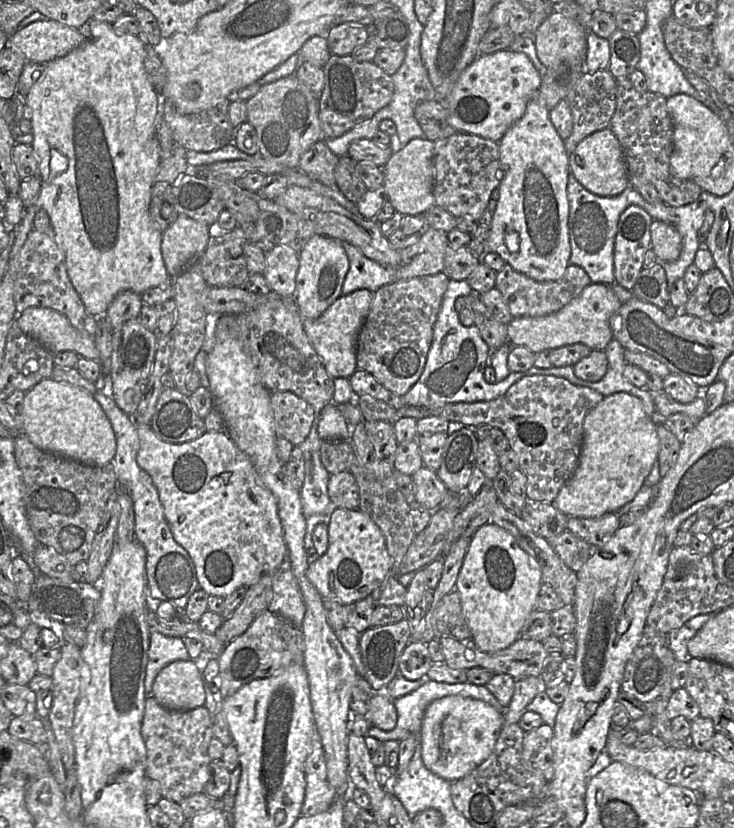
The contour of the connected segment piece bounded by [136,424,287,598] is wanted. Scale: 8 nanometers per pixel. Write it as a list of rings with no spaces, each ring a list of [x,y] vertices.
[[[136,424],[136,428],[140,441],[140,447],[136,457],[137,464],[150,475],[156,486],[159,500],[163,507],[164,517],[168,522],[173,538],[190,555],[195,565],[199,585],[208,595],[225,598],[239,587],[249,587],[255,584],[265,573],[277,570],[286,561],[287,547],[278,515],[276,497],[263,483],[249,458],[236,446],[225,431],[206,431],[201,437],[189,442],[169,443],[163,441],[156,435],[150,424]]]

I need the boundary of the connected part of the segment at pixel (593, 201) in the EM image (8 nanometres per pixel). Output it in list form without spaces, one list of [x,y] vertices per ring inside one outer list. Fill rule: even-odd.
[[[571,172],[568,177],[567,196],[569,201],[568,228],[571,244],[570,264],[583,268],[593,283],[603,283],[609,286],[613,285],[616,283],[614,277],[614,245],[621,213],[630,205],[643,208],[645,204],[654,205],[655,207],[656,204],[647,202],[640,193],[630,185],[617,196],[597,196],[585,189]]]

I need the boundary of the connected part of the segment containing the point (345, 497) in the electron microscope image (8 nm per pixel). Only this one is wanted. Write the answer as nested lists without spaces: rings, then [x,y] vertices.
[[[349,471],[330,475],[328,494],[333,508],[356,510],[359,507],[359,486]]]

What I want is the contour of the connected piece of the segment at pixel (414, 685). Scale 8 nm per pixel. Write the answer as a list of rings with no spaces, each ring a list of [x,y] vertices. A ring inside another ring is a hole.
[[[399,673],[387,685],[385,692],[394,699],[394,704],[398,714],[397,724],[392,730],[385,731],[373,725],[373,723],[370,721],[370,726],[367,731],[367,735],[377,738],[382,743],[387,740],[397,740],[401,742],[413,734],[418,734],[420,732],[424,713],[428,705],[434,700],[443,698],[445,696],[461,695],[484,701],[502,713],[503,716],[504,712],[506,711],[506,707],[499,703],[496,697],[486,688],[485,685],[476,685],[469,682],[446,683],[434,681],[430,678],[424,680],[408,680]]]

